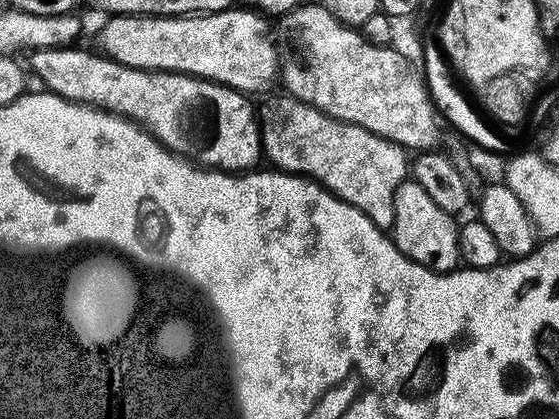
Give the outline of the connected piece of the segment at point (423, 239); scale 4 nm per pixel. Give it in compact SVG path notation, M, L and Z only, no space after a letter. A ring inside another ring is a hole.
M413 177L396 189L396 201L392 201L393 216L389 234L396 249L404 253L416 265L424 265L429 271L457 271L462 263L460 237L458 236L459 220L453 214L436 205L422 184Z

